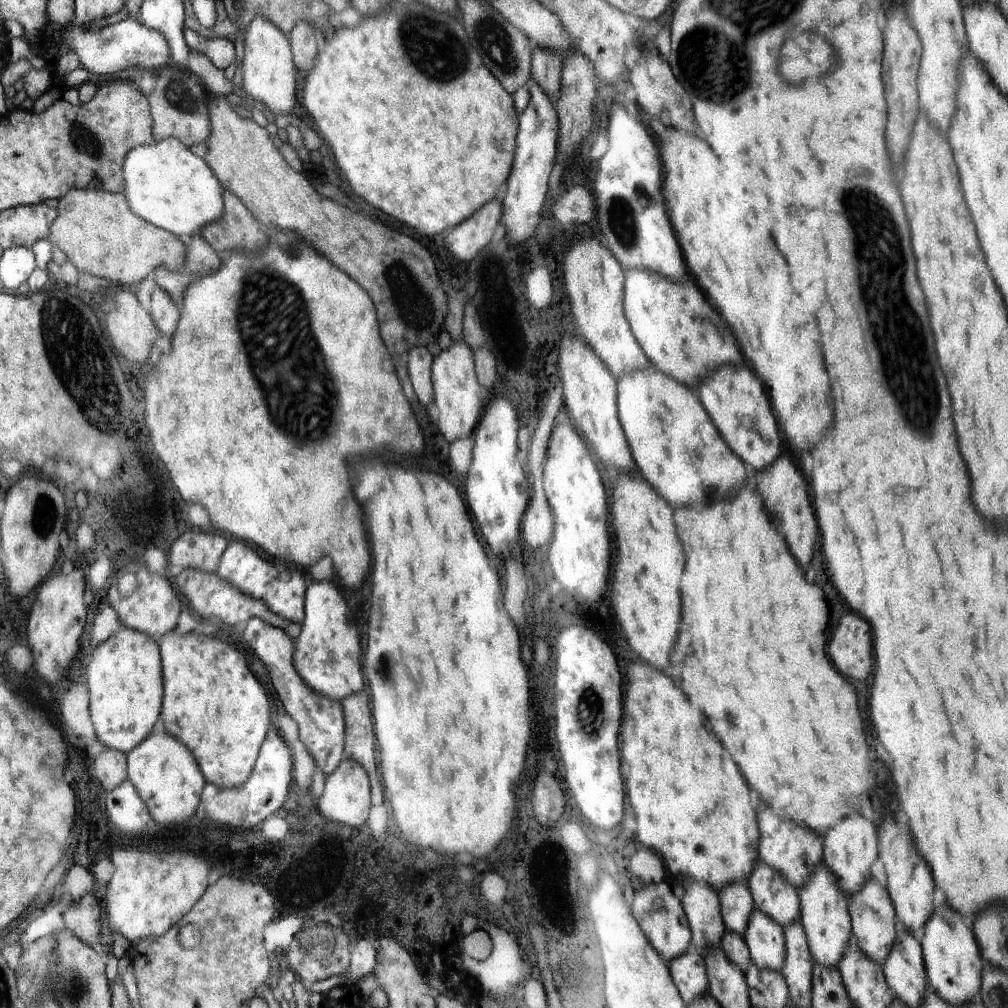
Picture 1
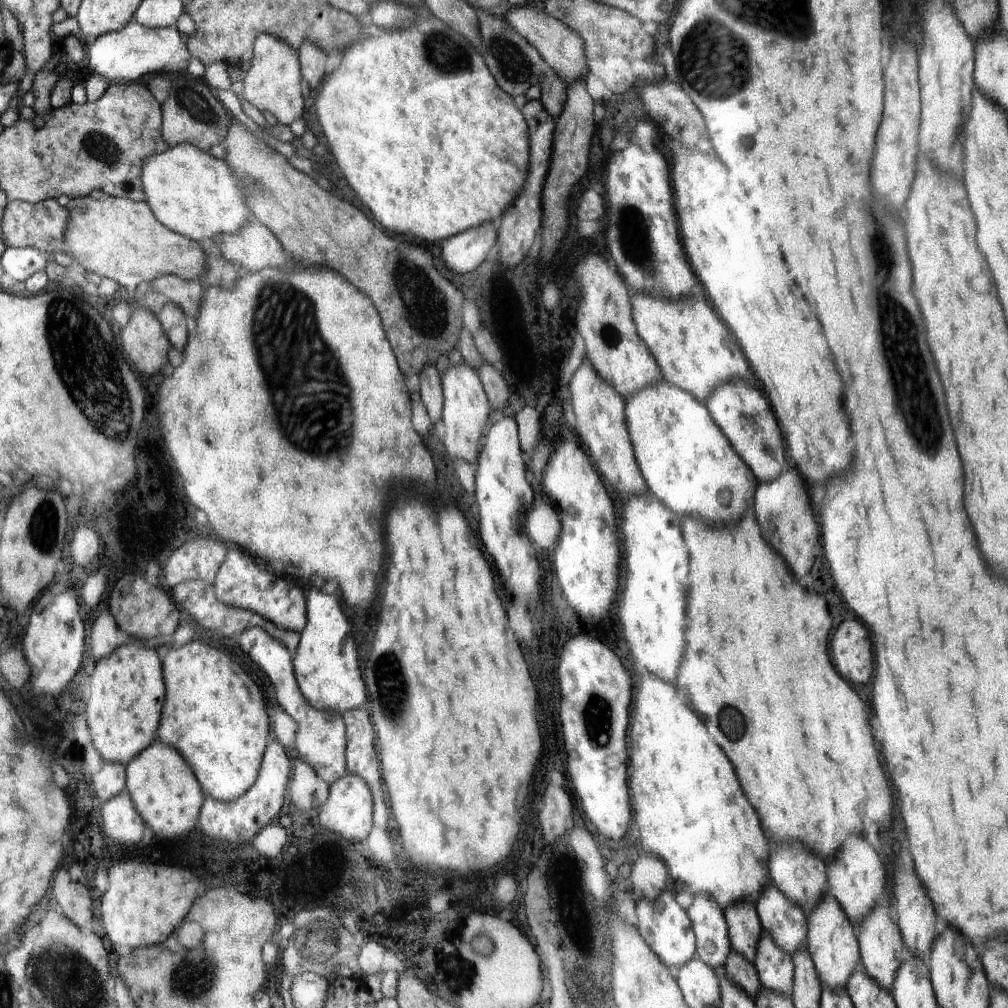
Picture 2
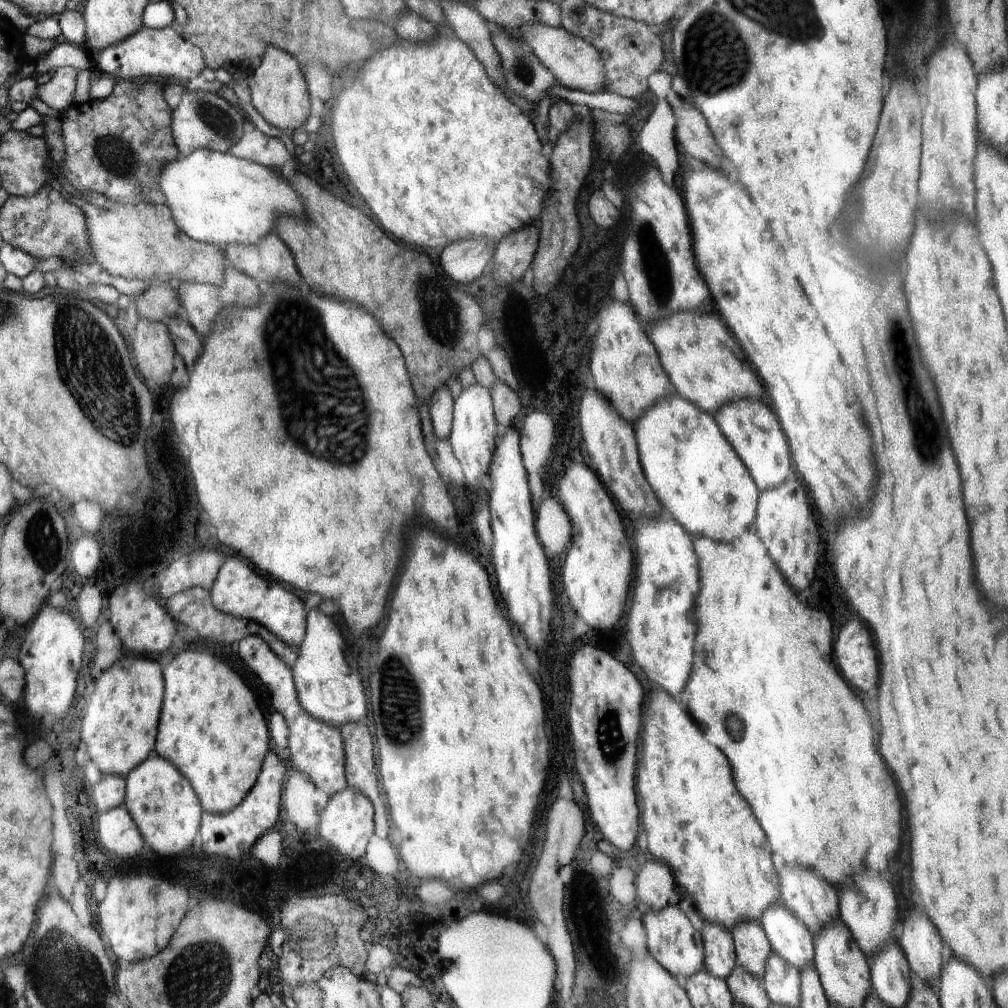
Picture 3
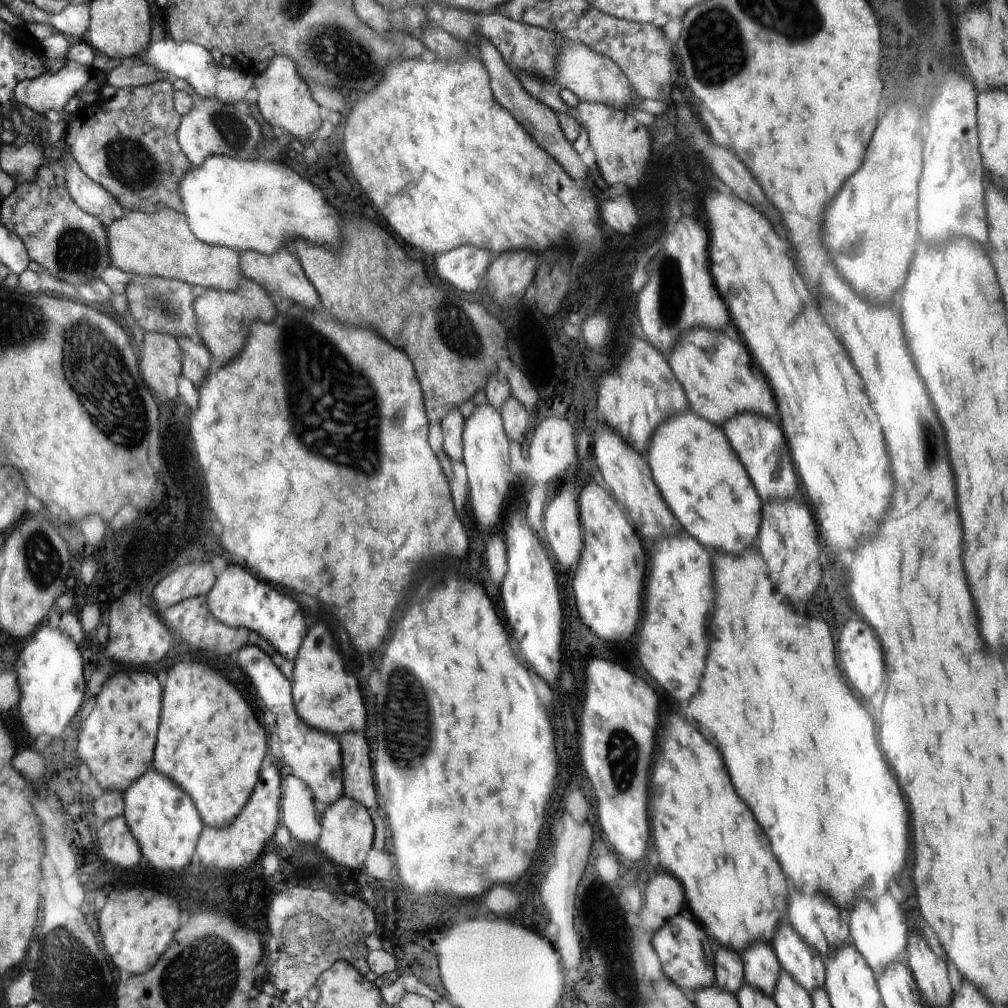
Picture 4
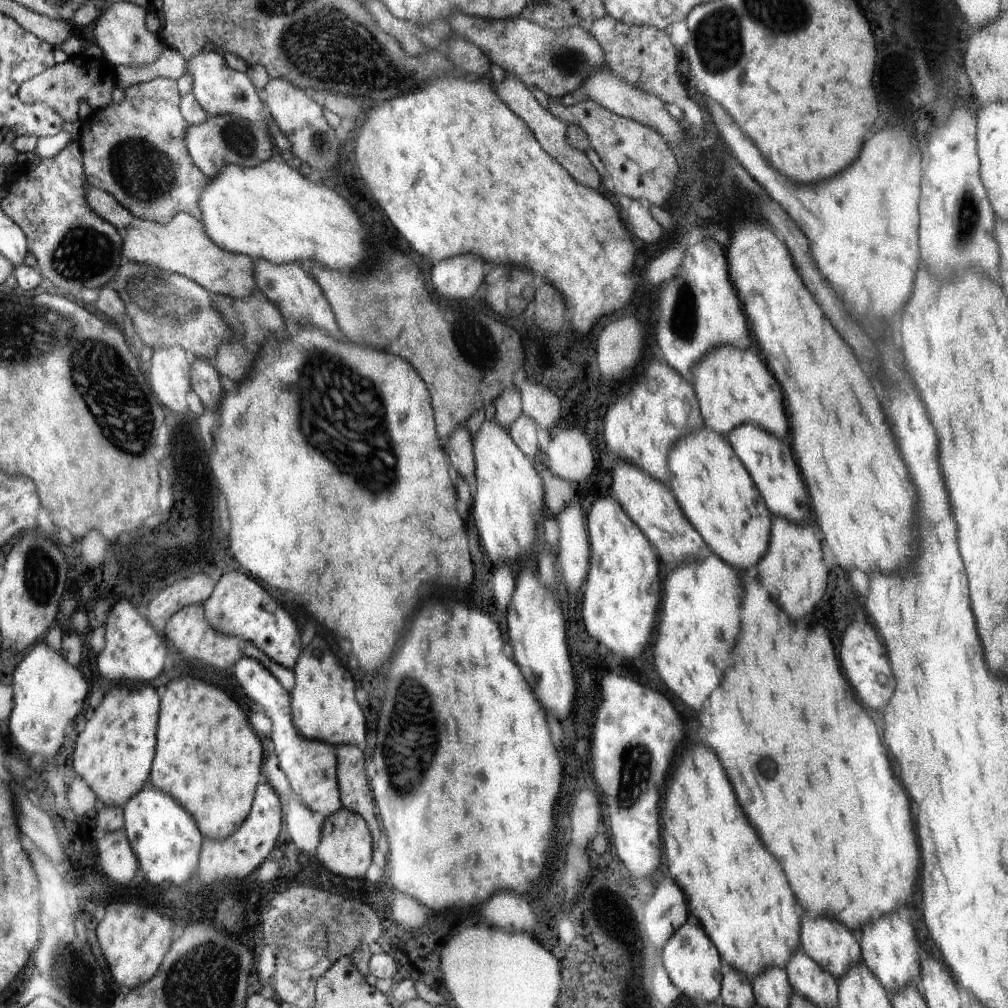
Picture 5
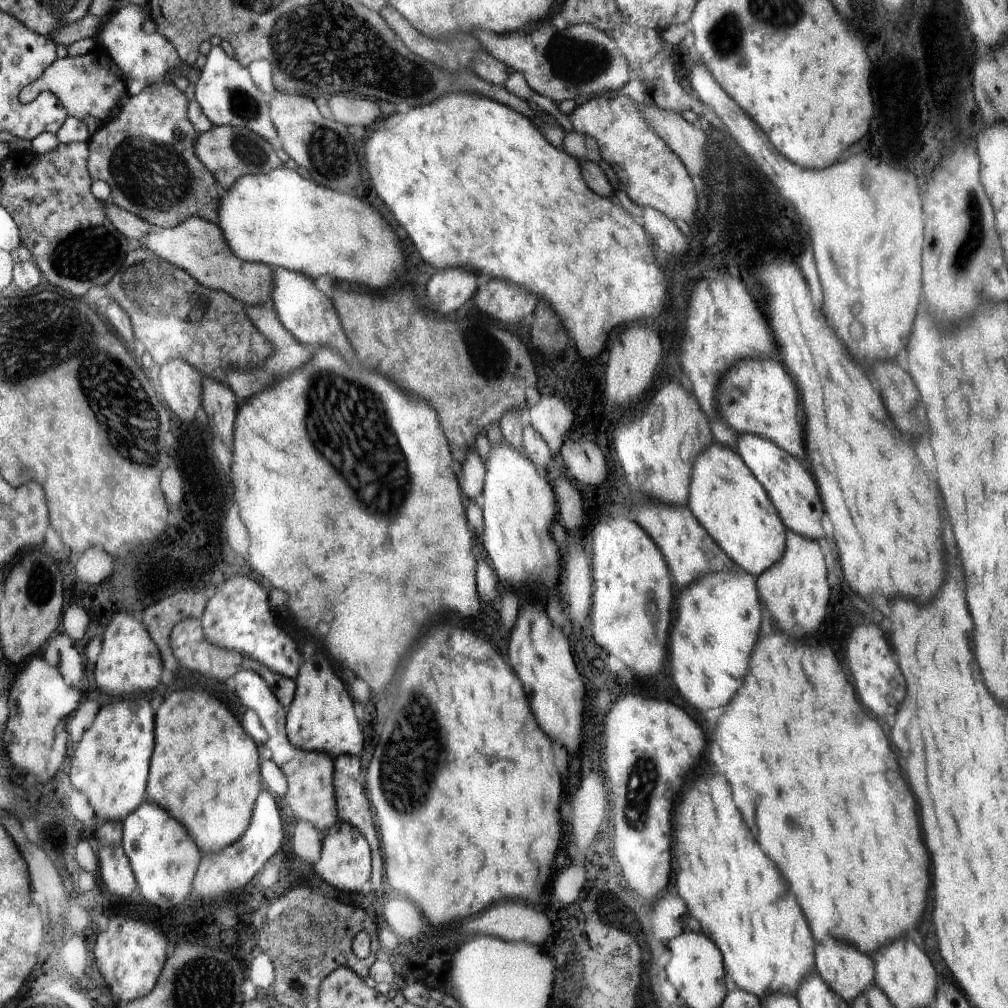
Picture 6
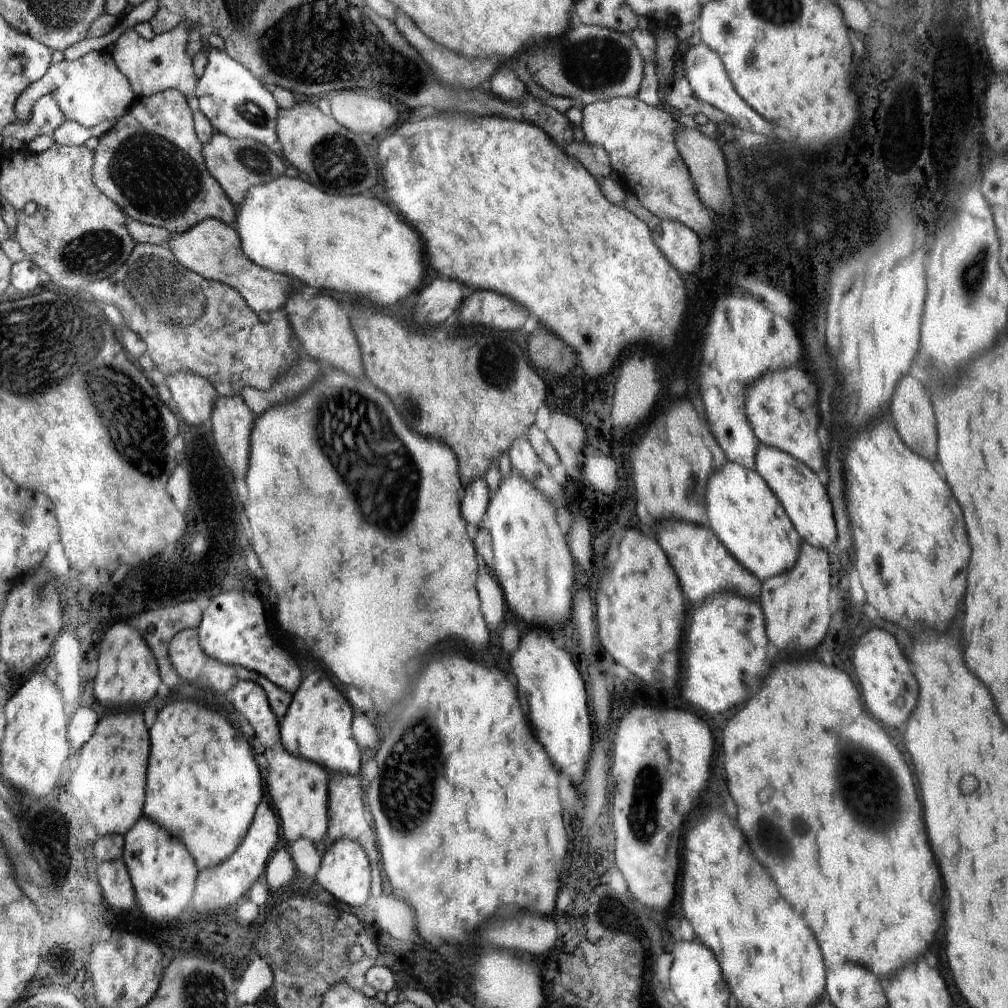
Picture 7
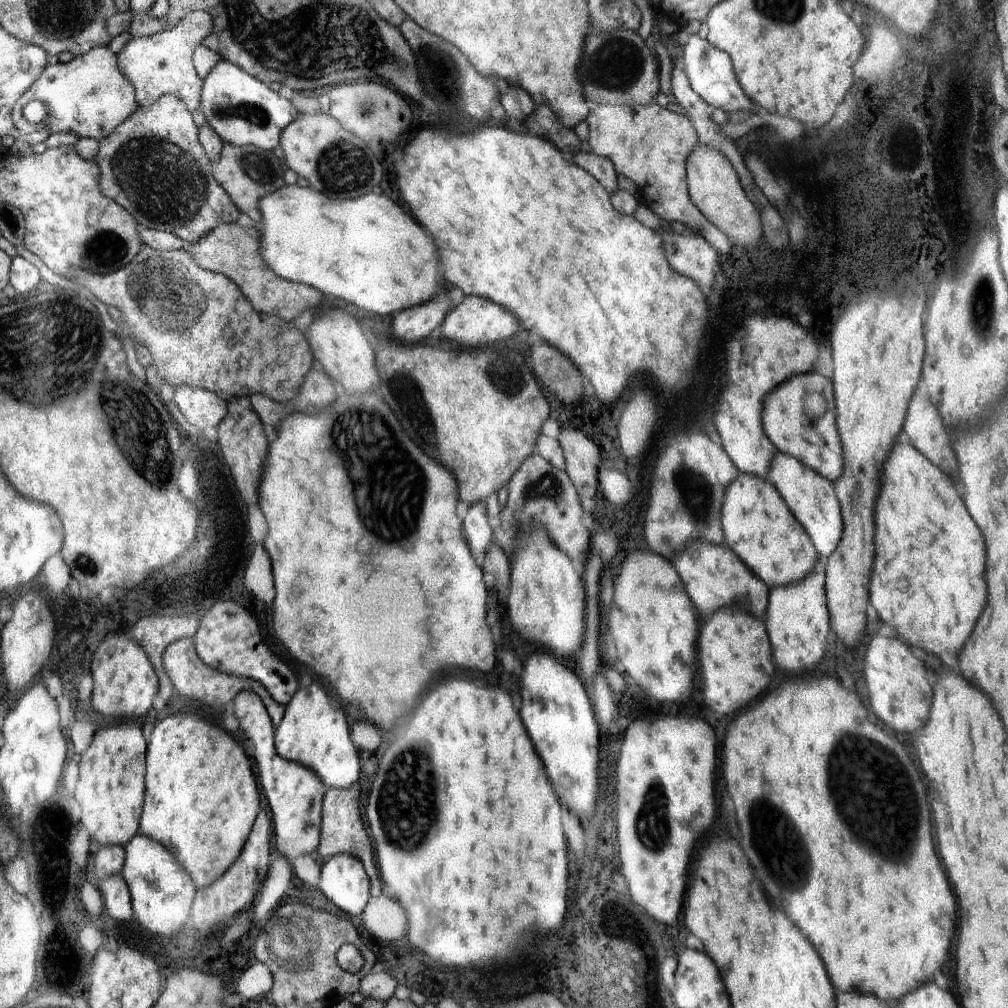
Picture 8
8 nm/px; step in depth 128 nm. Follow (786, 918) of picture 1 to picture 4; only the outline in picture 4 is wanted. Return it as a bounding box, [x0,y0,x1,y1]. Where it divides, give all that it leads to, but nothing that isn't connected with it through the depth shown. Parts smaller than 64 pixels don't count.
[772,919,826,995]

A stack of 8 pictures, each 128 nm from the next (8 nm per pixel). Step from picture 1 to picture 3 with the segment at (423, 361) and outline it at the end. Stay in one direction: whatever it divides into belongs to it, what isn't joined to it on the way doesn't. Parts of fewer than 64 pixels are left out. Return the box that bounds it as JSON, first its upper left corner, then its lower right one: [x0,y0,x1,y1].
[430,386,454,440]

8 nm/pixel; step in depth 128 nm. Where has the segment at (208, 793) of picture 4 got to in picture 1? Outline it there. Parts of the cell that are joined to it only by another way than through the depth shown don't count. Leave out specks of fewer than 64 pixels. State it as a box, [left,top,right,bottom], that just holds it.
[160,630,270,788]

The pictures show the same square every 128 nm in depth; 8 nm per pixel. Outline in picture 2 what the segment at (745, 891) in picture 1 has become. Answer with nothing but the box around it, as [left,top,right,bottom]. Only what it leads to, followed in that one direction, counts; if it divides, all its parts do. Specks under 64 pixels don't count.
[723,903,763,962]

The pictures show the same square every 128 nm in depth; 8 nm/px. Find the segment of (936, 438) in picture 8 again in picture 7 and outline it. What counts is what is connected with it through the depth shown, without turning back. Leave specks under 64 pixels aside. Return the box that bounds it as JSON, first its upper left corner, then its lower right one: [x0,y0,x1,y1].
[890,376,936,460]

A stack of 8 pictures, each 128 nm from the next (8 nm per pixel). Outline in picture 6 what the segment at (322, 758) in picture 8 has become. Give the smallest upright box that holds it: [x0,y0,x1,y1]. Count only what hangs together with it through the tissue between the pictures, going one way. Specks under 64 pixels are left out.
[286,652,364,759]

